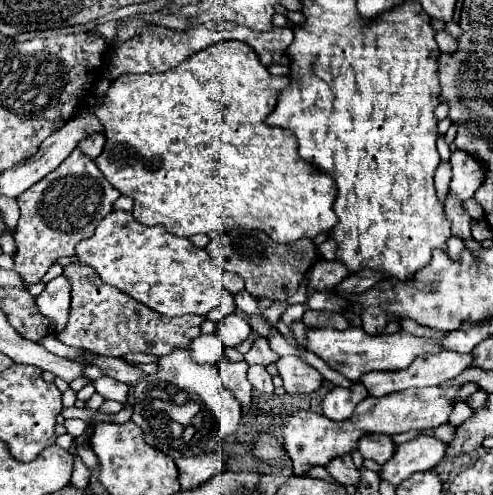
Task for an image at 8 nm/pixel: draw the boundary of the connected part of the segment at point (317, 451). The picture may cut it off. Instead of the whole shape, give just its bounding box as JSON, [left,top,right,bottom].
[281,384,461,474]

